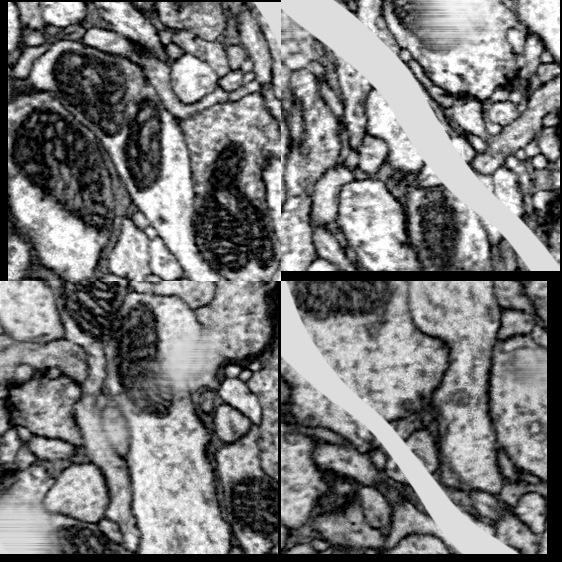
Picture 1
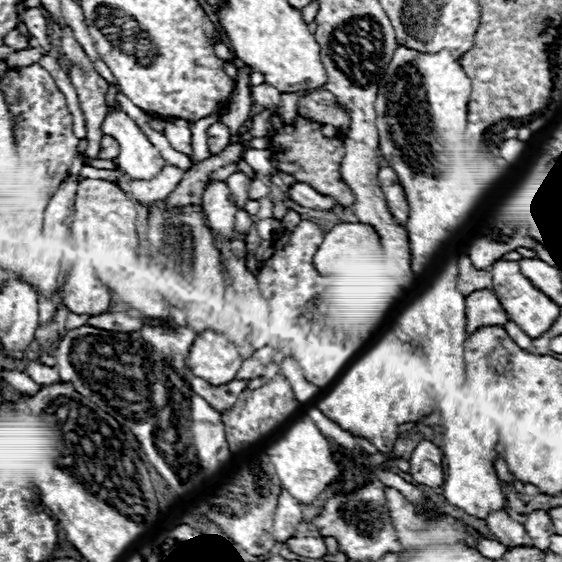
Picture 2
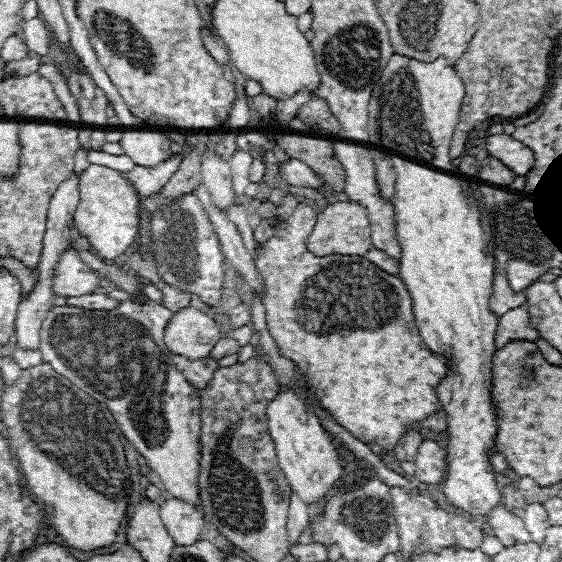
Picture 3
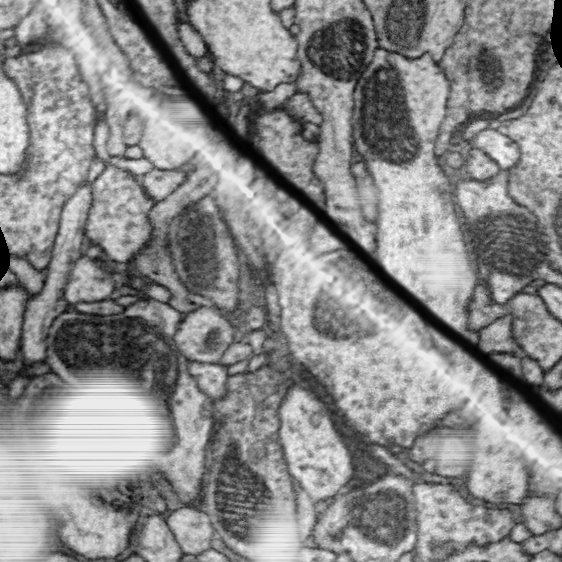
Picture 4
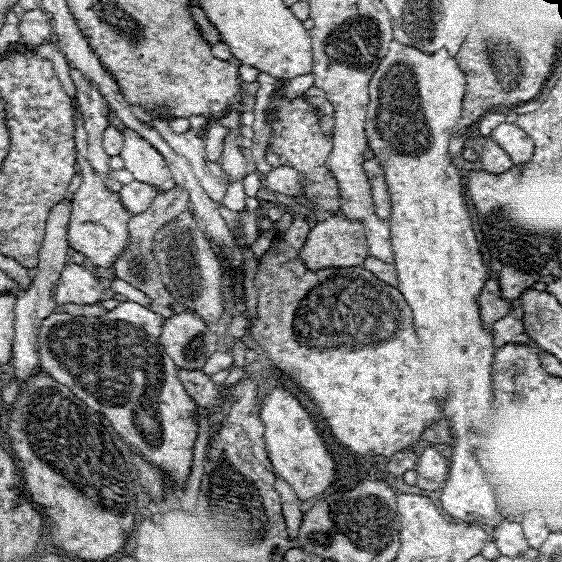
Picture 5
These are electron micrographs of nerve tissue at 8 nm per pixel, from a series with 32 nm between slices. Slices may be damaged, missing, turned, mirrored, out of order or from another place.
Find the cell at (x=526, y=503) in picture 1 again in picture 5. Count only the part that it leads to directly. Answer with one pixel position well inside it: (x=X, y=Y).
(x=534, y=526)

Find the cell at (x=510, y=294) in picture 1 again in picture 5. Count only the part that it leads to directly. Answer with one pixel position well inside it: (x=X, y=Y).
(x=491, y=307)

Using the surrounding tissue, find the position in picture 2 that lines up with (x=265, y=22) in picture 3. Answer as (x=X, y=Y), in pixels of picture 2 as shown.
(x=265, y=14)

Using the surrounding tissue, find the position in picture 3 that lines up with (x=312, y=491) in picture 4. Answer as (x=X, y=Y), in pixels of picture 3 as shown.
(x=301, y=487)

